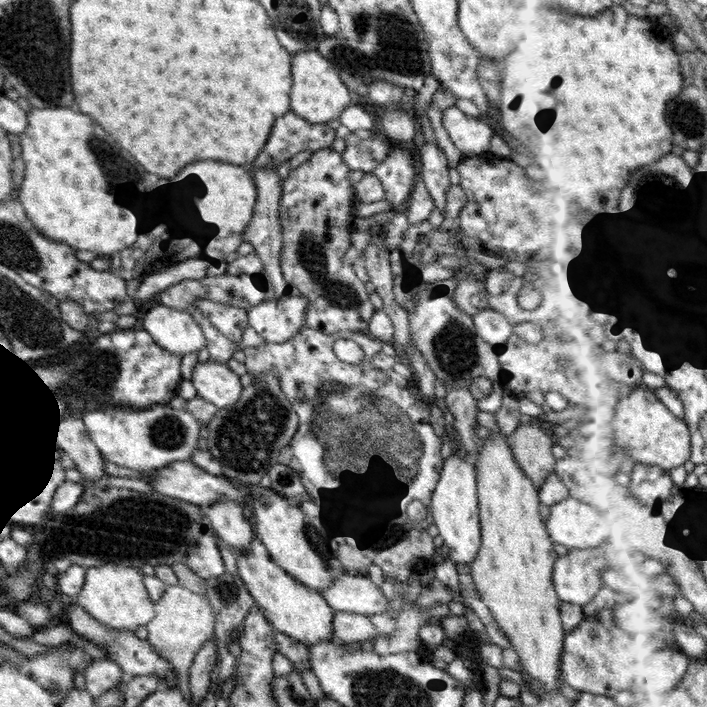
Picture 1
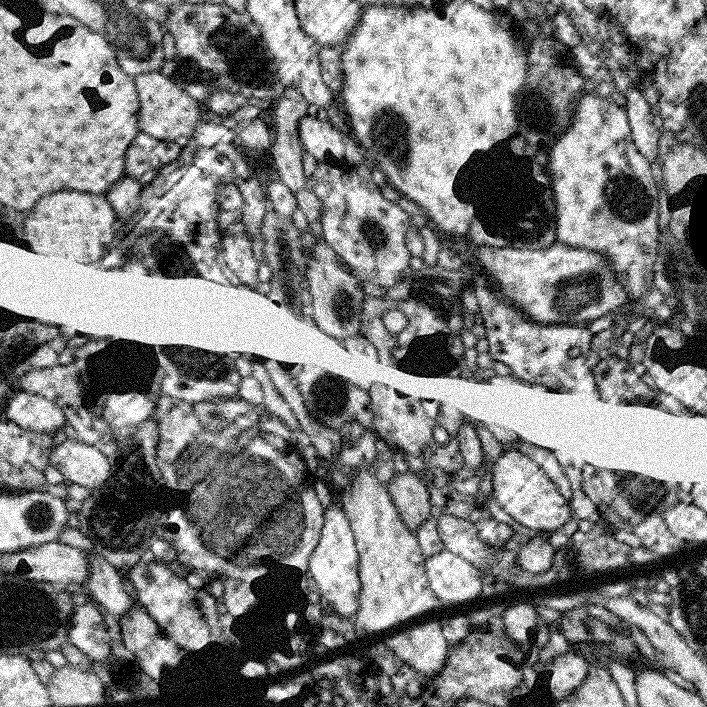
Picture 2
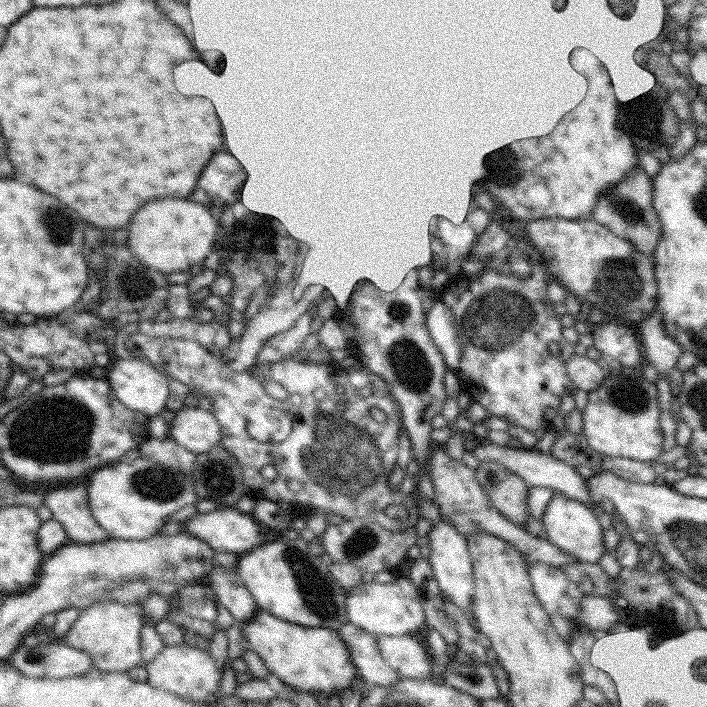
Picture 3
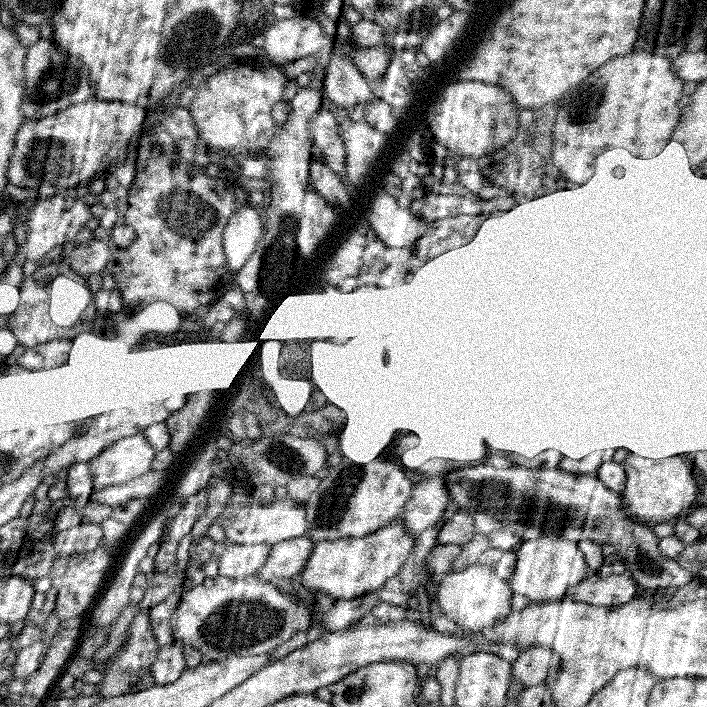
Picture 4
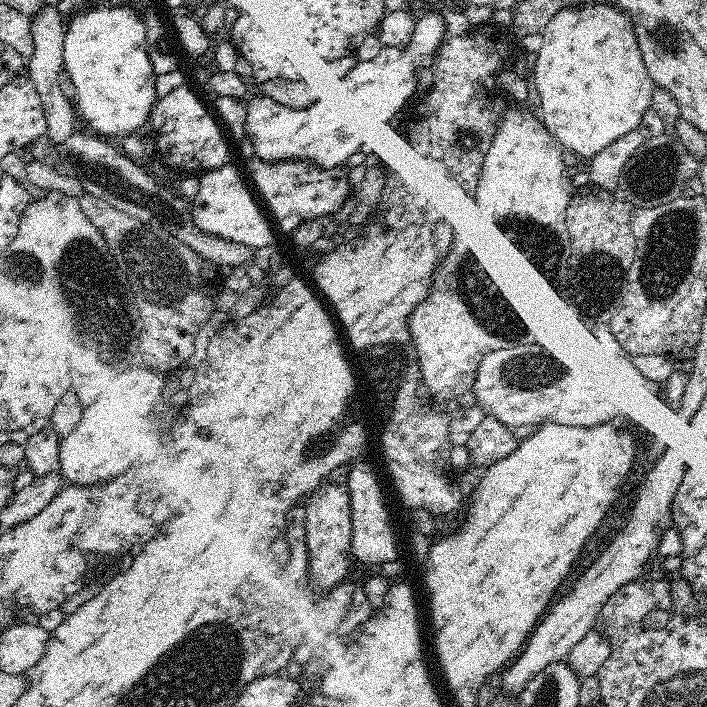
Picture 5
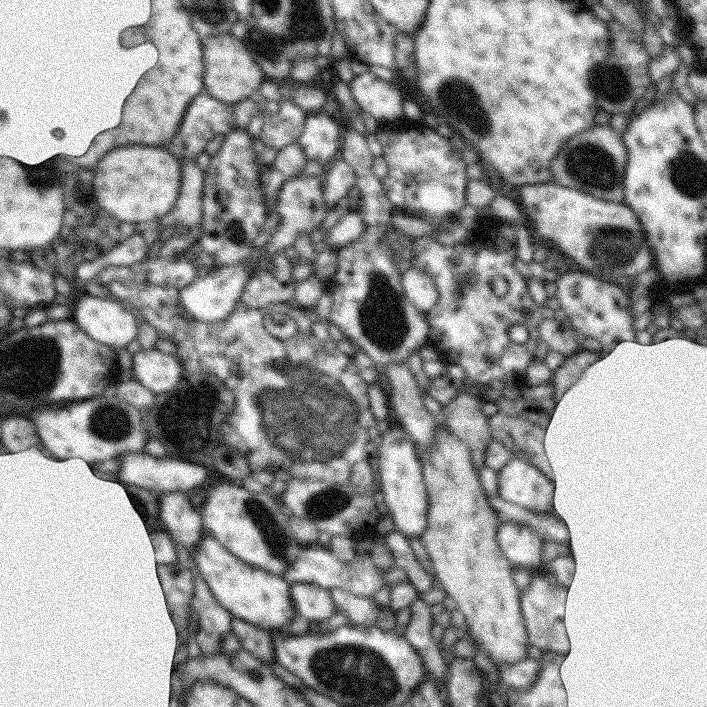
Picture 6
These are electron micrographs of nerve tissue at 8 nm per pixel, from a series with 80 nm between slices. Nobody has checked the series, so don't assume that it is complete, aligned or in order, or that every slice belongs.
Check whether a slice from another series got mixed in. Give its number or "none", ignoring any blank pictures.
5

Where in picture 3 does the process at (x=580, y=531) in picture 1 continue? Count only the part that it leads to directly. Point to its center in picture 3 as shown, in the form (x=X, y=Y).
(x=568, y=524)

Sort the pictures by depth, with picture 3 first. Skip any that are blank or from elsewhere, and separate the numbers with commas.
3, 4, 6, 1, 2

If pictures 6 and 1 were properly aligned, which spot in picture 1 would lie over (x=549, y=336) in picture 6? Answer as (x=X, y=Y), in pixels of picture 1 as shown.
(x=609, y=368)

